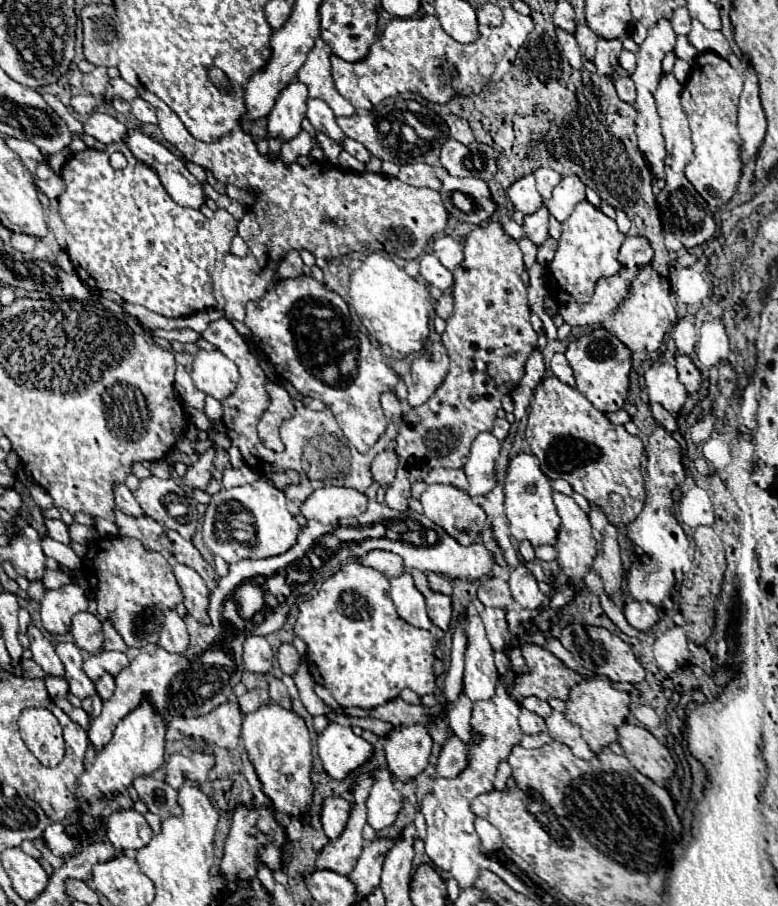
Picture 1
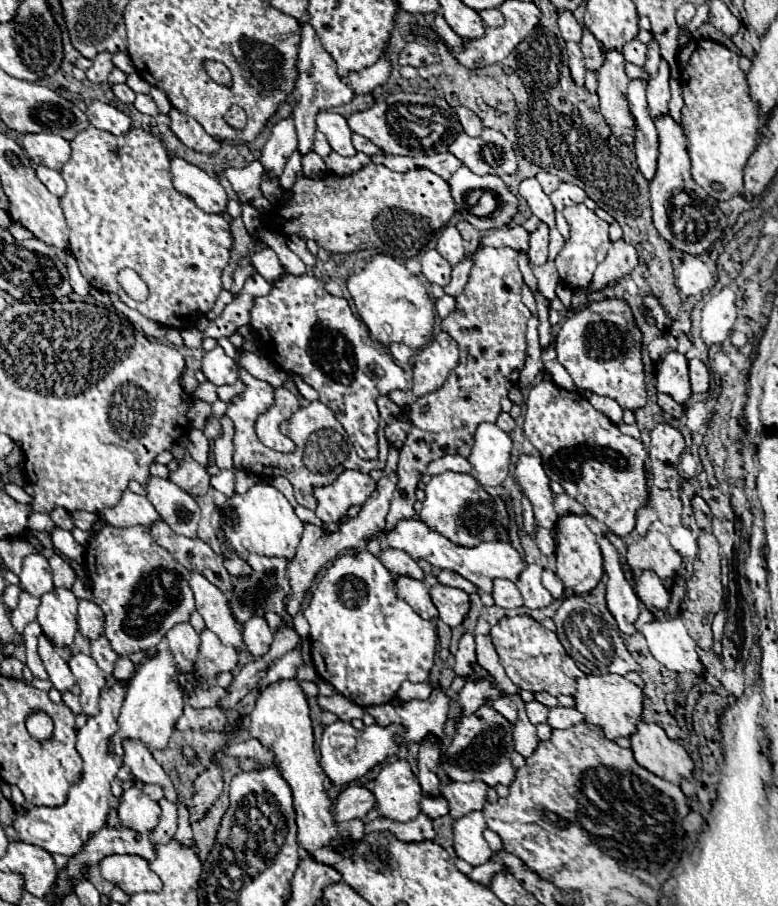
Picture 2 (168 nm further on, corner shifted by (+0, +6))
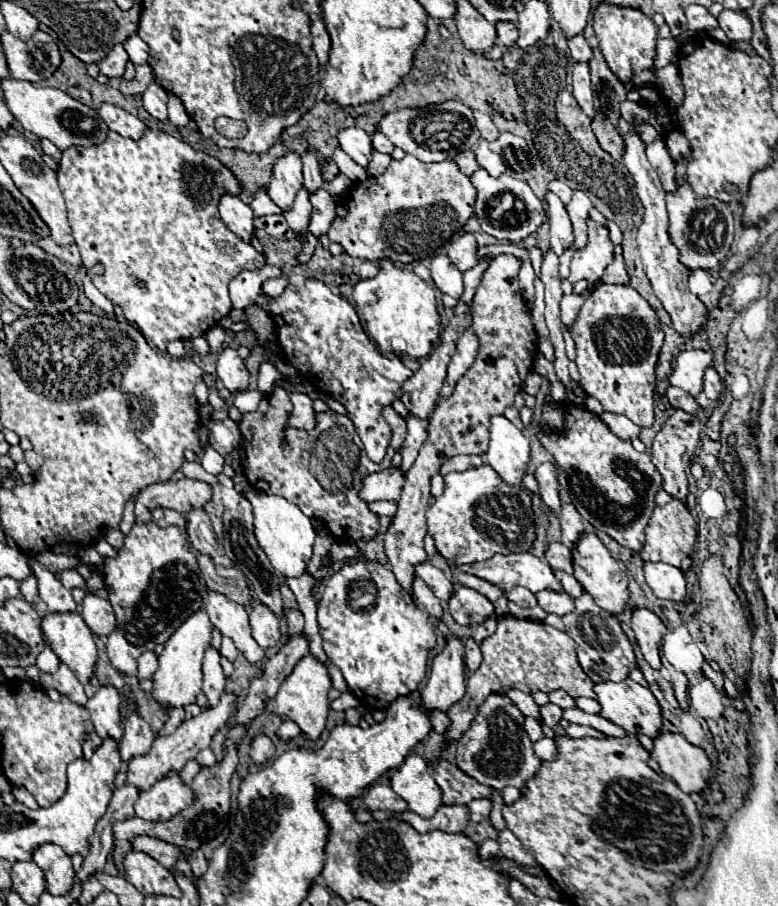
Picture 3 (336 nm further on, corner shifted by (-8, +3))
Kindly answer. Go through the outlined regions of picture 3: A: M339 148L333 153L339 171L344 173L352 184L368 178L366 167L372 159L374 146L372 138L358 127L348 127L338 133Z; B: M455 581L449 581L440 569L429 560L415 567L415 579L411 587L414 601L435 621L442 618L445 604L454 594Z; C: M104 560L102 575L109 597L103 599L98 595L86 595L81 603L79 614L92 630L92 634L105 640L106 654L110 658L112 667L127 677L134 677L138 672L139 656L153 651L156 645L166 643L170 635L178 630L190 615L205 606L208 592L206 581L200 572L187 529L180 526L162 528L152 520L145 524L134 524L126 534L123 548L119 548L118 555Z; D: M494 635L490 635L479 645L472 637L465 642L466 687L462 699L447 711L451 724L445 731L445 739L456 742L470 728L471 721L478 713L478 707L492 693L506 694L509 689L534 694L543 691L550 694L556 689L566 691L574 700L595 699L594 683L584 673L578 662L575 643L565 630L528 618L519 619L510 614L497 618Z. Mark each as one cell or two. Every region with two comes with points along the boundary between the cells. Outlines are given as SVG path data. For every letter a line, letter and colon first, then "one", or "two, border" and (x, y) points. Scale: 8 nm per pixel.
A: two, border (339, 148), (352, 159), (365, 168)
B: two, border (415, 577), (417, 576), (445, 603)
C: two, border (108, 599), (107, 601), (113, 609), (116, 623), (113, 629), (103, 638)
D: two, border (479, 645), (482, 655), (480, 664), (468, 673)

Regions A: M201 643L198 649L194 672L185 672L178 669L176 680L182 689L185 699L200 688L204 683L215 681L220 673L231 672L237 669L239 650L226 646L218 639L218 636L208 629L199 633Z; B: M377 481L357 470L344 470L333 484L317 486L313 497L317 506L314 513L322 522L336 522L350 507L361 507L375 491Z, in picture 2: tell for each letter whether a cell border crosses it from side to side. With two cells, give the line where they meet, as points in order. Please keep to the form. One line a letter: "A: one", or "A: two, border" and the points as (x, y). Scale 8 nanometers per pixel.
A: one
B: one

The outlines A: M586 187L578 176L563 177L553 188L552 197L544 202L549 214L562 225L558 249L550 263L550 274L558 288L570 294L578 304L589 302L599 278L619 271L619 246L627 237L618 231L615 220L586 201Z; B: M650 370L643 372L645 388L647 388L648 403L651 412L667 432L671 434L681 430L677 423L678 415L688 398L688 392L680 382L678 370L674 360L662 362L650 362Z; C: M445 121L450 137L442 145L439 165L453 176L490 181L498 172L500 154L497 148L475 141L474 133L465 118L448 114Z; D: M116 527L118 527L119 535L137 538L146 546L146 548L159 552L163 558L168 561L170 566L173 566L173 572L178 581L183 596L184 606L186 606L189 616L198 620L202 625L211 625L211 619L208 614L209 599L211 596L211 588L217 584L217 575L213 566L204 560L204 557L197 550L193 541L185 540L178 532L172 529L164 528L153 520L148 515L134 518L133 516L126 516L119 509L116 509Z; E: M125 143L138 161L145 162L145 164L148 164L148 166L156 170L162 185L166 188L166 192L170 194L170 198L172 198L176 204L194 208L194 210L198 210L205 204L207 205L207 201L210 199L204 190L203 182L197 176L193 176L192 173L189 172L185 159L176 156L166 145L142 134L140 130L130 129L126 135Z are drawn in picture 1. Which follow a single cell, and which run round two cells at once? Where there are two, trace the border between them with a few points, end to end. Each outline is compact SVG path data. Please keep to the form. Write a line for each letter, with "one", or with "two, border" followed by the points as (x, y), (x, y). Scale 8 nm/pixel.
A: two, border (585, 201), (581, 201), (571, 211), (569, 216), (561, 222)
B: two, border (649, 403), (655, 401), (675, 415)
C: two, border (450, 137), (466, 145), (475, 141)
D: two, border (173, 567), (176, 564), (185, 564), (191, 567), (210, 588)
E: one

